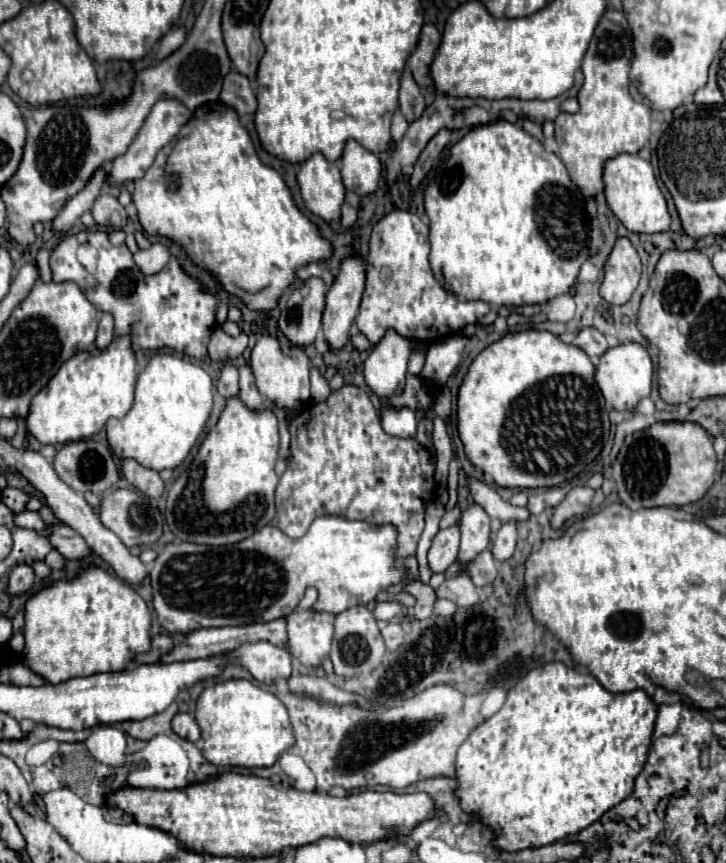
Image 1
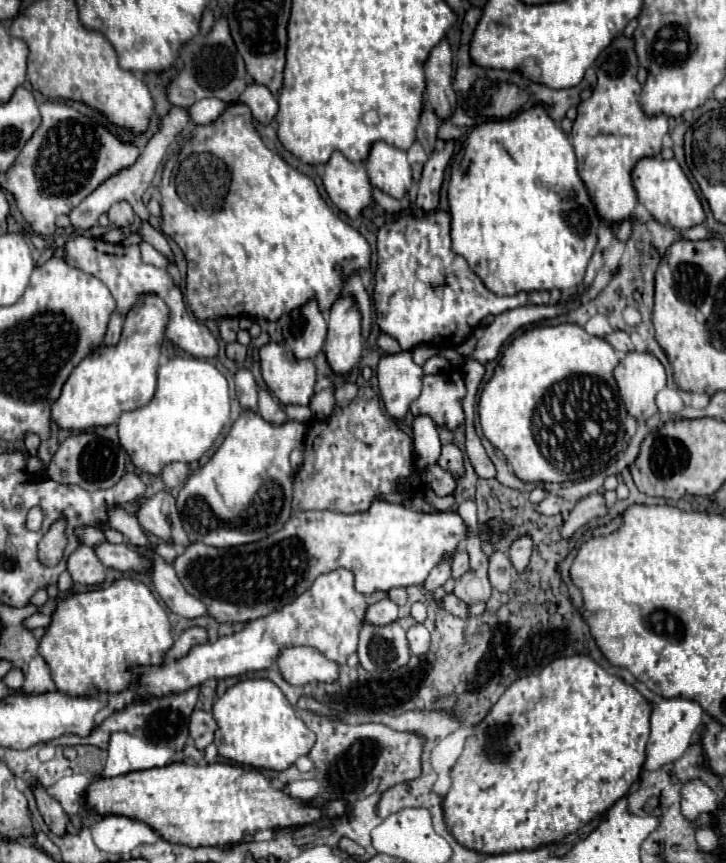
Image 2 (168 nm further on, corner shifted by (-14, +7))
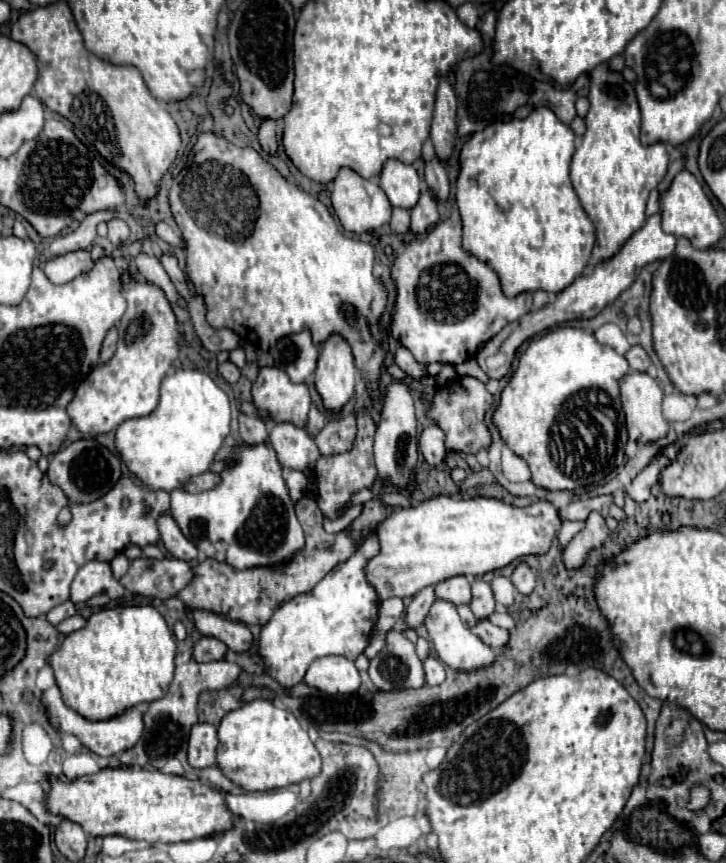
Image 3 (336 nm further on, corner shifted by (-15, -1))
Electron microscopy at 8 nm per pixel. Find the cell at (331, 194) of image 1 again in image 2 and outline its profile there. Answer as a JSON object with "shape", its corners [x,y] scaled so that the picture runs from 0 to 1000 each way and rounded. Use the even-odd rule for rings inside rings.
{"shape":[[[461,176],[453,188],[448,190],[448,202],[445,202],[445,213],[448,213],[448,220],[456,229],[456,234],[470,243],[475,246],[481,253],[492,253],[497,248],[500,241],[511,239],[514,236],[514,216],[508,211],[508,204],[506,204],[506,197],[500,190],[486,190],[481,188],[470,176]]]}

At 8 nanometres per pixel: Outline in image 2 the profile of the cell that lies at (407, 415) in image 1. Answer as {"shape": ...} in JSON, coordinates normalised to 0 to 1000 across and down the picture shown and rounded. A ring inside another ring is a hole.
{"shape":[[[574,482],[569,489],[569,524],[572,535],[580,540],[594,540],[607,526],[605,501],[594,484]]]}

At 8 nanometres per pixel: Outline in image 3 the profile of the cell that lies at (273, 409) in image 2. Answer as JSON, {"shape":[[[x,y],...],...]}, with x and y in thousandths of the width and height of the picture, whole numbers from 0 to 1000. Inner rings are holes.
{"shape":[[[399,489],[377,491],[372,496],[369,512],[380,521],[383,533],[394,545],[427,547],[441,528],[441,521],[435,519],[424,501]]]}

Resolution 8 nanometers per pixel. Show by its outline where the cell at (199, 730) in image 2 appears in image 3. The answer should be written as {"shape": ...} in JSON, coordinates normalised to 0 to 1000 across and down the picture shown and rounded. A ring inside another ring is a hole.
{"shape":[[[270,839],[262,848],[259,860],[259,883],[264,890],[287,890],[298,885],[300,851],[295,839]]]}

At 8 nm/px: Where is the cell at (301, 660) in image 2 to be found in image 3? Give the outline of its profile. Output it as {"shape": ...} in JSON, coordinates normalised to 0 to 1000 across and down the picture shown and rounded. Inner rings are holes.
{"shape":[[[452,760],[430,767],[416,790],[449,804],[485,804],[496,795],[496,781],[485,765]]]}

